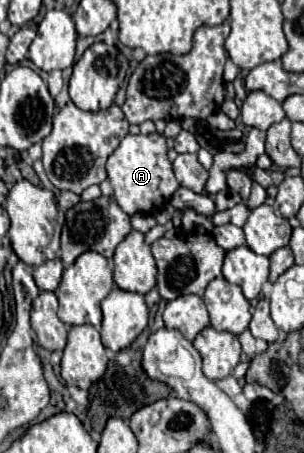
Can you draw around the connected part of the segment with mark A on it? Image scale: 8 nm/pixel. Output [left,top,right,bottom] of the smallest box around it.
[107,133,179,215]

